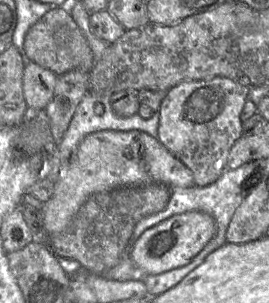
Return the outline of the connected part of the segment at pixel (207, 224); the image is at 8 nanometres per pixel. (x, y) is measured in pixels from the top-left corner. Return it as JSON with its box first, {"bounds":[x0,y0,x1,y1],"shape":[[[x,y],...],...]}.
{"bounds":[130,211,216,275],"shape":[[[200,211],[174,215],[146,230],[133,244],[130,257],[143,275],[157,275],[190,263],[214,237],[216,223]]]}

